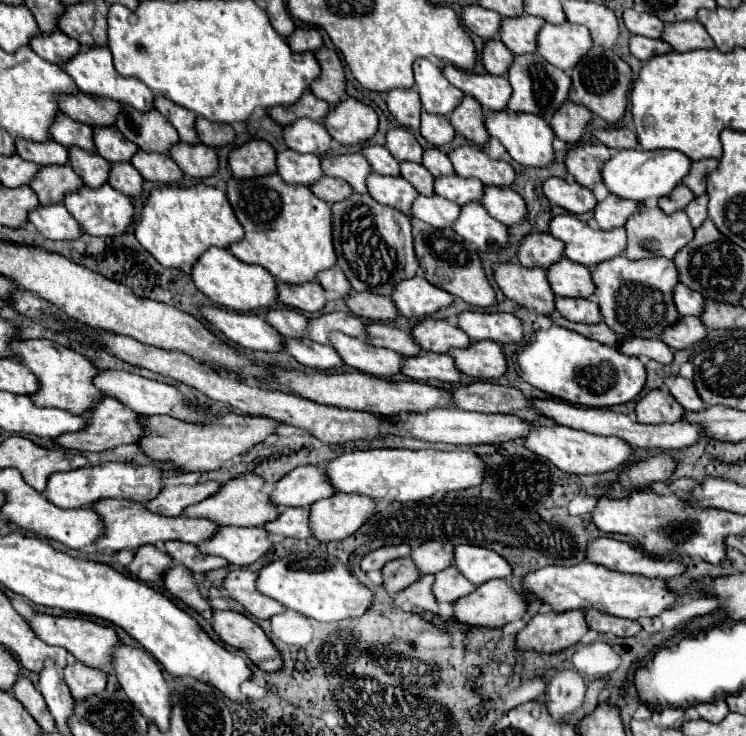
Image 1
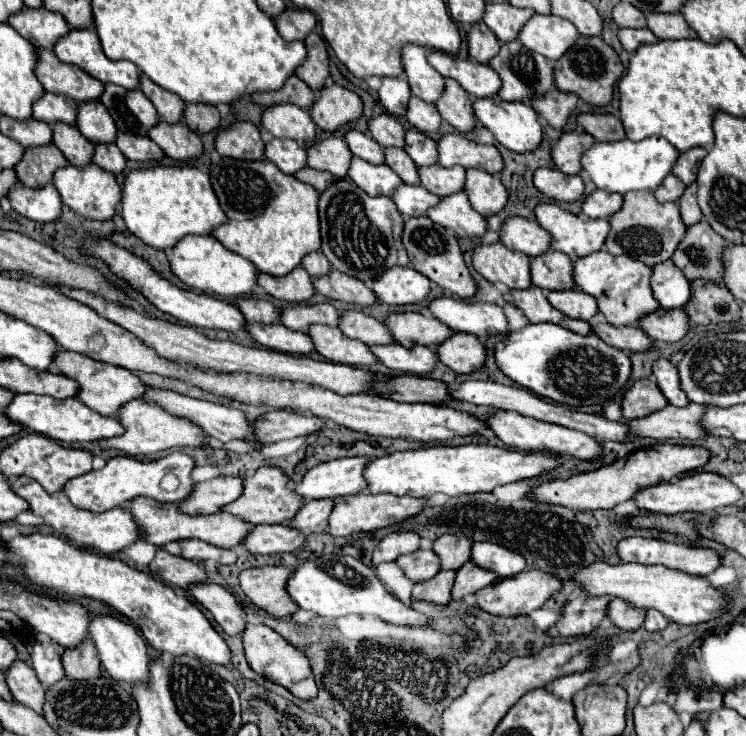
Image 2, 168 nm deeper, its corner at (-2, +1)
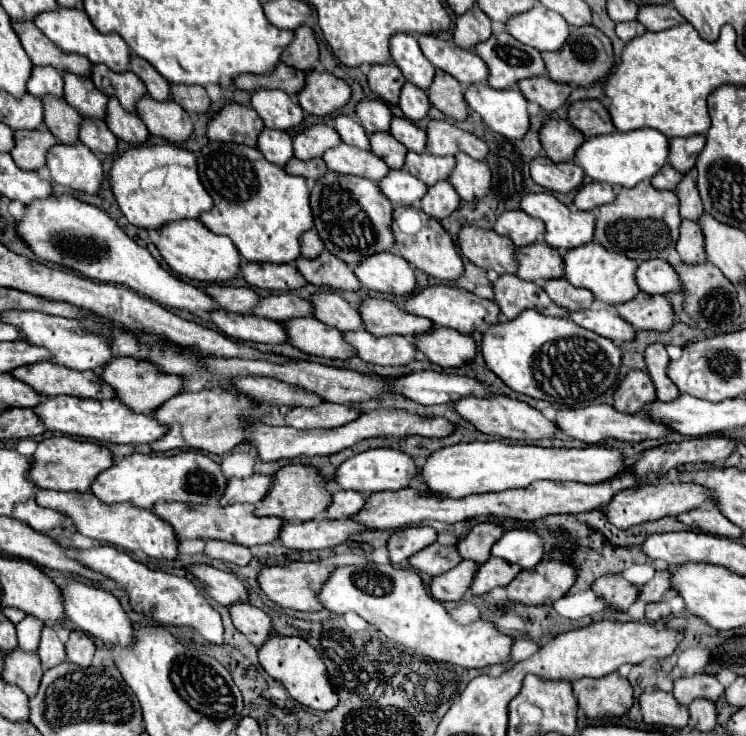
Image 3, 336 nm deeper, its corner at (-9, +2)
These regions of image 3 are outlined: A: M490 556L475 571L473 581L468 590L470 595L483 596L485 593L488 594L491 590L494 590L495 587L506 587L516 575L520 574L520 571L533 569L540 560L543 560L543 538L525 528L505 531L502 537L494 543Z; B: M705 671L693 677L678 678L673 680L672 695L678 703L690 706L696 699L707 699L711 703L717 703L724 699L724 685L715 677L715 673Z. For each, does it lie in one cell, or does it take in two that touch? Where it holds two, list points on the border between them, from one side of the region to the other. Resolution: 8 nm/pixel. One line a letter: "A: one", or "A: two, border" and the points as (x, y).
A: two, border (491, 556), (517, 564), (522, 569)
B: one

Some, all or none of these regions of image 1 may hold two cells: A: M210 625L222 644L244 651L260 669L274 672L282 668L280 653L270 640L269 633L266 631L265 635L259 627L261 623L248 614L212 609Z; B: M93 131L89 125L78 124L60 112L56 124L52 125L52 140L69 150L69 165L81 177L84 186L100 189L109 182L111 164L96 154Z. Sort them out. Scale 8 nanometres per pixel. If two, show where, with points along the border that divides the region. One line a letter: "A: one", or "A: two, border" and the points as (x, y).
A: one
B: two, border (68, 149), (77, 147), (83, 151), (95, 154)

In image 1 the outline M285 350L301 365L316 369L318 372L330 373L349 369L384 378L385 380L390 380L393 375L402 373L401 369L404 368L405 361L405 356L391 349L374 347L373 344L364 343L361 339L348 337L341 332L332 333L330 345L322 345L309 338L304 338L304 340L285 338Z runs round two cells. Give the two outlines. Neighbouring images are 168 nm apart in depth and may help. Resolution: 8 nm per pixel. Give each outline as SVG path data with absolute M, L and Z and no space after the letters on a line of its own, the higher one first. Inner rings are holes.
M333 332L330 344L340 357L343 358L347 369L367 375L390 380L393 375L399 375L404 368L405 356L385 349L364 343L363 340L348 337L341 332Z
M285 338L285 350L301 365L318 370L318 372L334 372L347 369L343 358L330 345L322 345L316 341L304 338L293 340Z

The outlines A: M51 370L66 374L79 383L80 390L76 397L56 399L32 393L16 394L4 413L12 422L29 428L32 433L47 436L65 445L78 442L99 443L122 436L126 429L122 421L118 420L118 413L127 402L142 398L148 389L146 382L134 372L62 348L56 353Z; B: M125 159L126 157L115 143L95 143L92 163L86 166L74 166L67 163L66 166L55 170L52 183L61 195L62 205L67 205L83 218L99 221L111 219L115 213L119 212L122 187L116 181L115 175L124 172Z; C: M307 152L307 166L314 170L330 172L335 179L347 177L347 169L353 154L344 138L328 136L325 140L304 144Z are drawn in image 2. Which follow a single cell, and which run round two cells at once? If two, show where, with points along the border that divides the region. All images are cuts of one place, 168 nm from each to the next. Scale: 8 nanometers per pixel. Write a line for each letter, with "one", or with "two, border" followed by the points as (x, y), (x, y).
A: two, border (75, 397), (78, 397), (102, 415), (116, 416)
B: two, border (92, 163), (96, 163), (114, 175)
C: one

